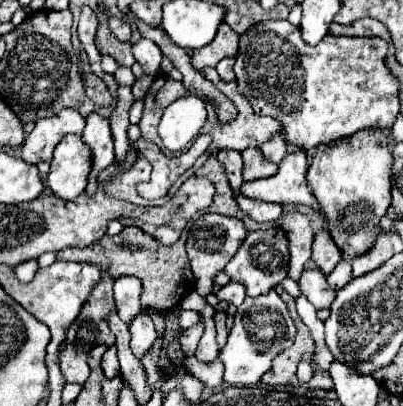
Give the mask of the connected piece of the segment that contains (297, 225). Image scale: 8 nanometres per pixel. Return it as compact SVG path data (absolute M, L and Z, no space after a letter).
M288 210L282 214L282 230L286 232L286 240L290 244L290 264L288 264L288 278L300 278L306 262L310 260L312 252L312 228L310 218L298 210Z

